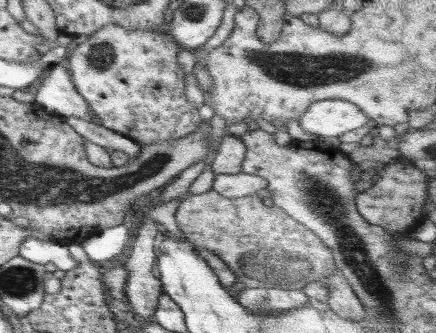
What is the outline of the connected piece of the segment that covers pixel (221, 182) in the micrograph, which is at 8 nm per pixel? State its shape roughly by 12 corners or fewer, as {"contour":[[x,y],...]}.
{"contour":[[252,174],[215,175],[212,189],[225,198],[264,194]]}

